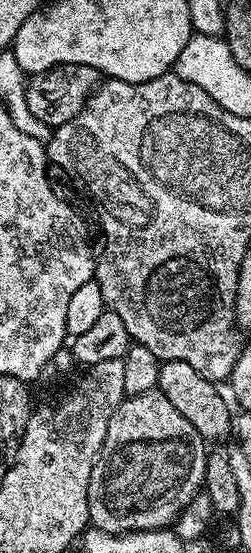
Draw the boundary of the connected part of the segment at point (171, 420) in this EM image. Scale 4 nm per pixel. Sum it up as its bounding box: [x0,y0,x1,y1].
[87,389,207,534]

